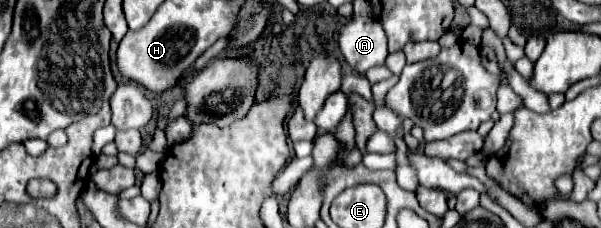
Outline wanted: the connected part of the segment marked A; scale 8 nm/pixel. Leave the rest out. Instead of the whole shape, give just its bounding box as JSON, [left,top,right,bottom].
[338,16,388,74]

